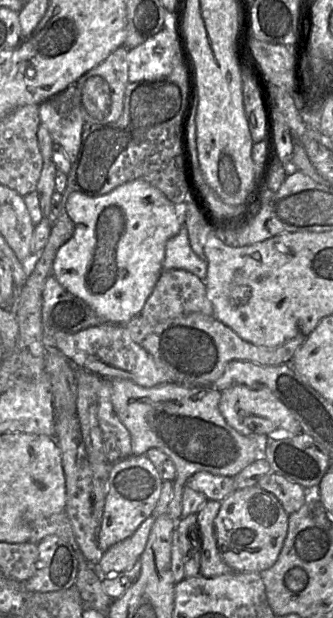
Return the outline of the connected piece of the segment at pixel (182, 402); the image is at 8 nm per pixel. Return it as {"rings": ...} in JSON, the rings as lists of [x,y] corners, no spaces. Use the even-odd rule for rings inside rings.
{"rings":[[[112,379],[111,402],[114,412],[129,431],[133,455],[145,455],[150,448],[158,448],[174,463],[176,477],[173,480],[172,498],[167,515],[179,520],[182,512],[182,496],[186,480],[197,472],[234,477],[257,459],[265,458],[267,435],[242,435],[232,428],[219,410],[221,391],[213,386],[186,387],[175,383],[163,383],[146,388],[127,379]]]}

